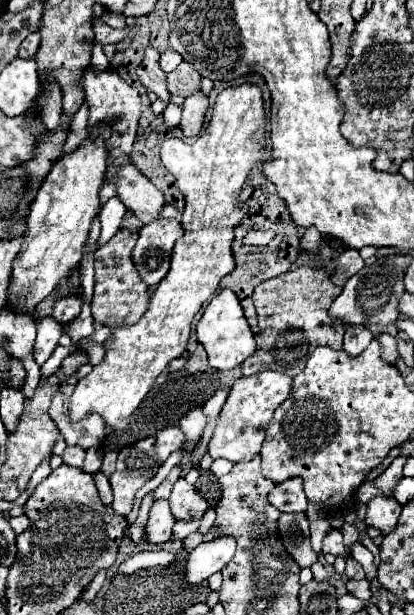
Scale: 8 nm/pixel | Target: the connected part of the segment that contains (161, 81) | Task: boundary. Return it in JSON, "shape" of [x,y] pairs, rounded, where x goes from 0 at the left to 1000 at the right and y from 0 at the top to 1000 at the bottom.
{"shape":[[[357,75],[343,104],[329,111],[329,124],[338,127],[343,140],[362,143],[386,163],[411,166],[411,153],[401,146],[401,120],[386,114],[382,98],[386,98],[386,85],[377,78]]]}

